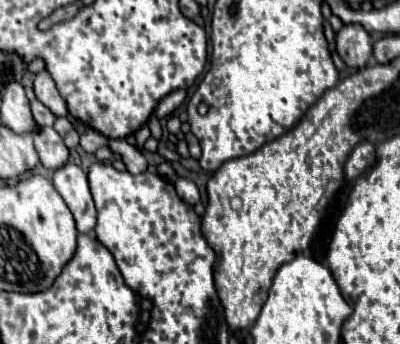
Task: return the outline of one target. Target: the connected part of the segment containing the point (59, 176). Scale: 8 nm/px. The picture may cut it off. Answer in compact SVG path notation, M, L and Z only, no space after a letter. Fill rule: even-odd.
M65 164L55 170L53 186L73 212L77 230L81 234L89 234L97 224L97 212L89 192L87 174L75 164Z

